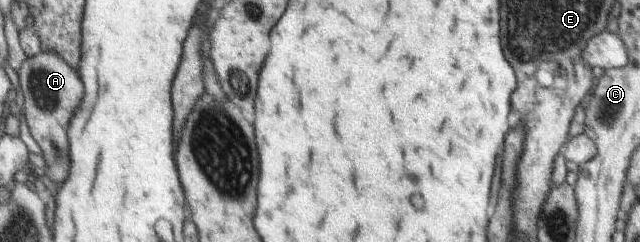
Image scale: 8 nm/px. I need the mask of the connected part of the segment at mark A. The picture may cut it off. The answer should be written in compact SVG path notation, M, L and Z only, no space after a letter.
M42 52L27 58L18 72L20 90L25 96L25 119L31 135L43 152L43 171L58 186L68 178L68 124L74 116L74 108L82 96L82 82L76 70L56 52Z

